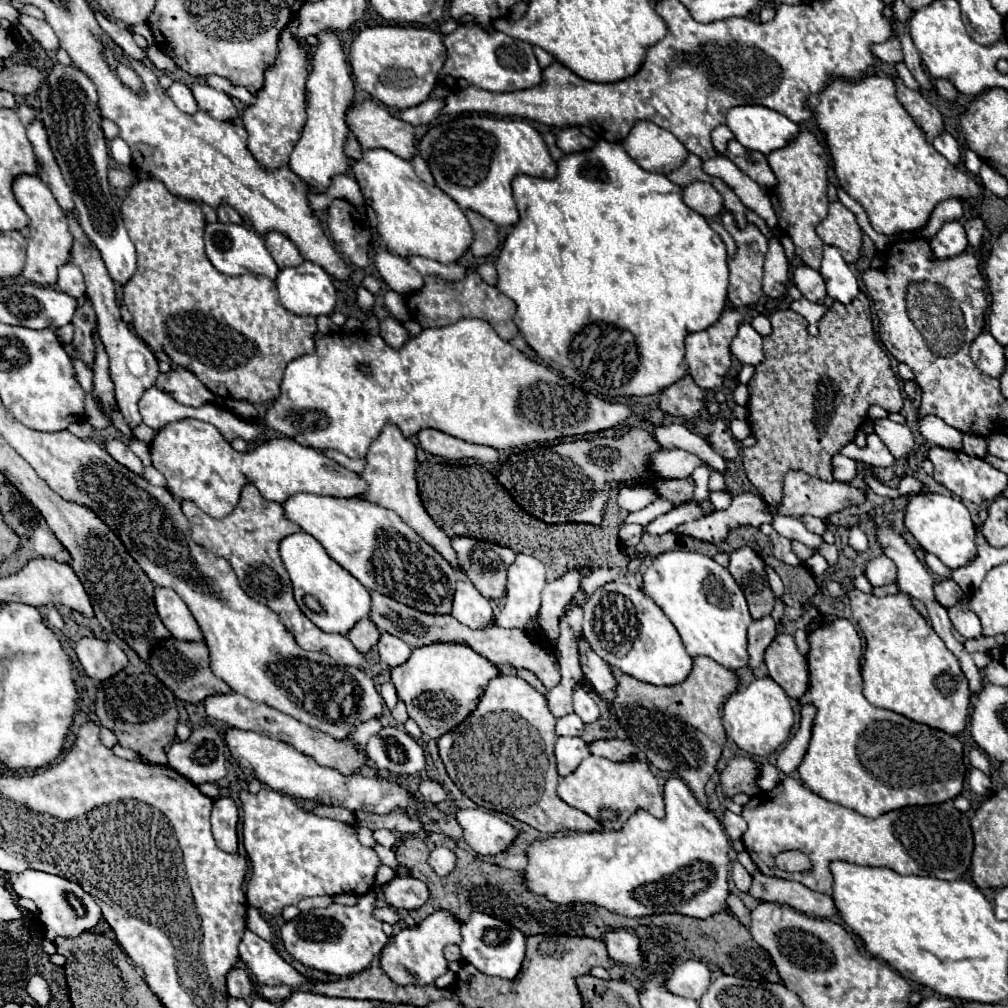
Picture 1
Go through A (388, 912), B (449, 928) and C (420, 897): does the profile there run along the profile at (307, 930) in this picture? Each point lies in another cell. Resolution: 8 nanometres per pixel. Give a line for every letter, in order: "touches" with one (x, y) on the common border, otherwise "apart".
A: touches (375, 917)
B: touches (381, 948)
C: touches (386, 883)

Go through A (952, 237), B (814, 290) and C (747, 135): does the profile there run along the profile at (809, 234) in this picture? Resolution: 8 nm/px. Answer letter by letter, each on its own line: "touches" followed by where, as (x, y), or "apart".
A: apart
B: touches (808, 266)
C: touches (785, 146)

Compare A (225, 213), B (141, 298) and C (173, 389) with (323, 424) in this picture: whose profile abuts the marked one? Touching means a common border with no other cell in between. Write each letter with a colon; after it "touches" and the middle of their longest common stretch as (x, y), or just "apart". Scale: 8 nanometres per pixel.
A: apart
B: touches (291, 361)
C: touches (179, 402)

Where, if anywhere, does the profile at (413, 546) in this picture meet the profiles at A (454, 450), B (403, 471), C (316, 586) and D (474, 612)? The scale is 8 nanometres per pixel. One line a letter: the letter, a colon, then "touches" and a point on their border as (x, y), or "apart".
A: apart
B: touches (412, 528)
C: touches (335, 559)
D: touches (453, 595)

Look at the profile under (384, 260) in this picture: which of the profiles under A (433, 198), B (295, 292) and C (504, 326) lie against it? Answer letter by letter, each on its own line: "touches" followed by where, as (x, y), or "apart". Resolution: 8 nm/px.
A: touches (394, 253)
B: apart
C: touches (417, 291)

